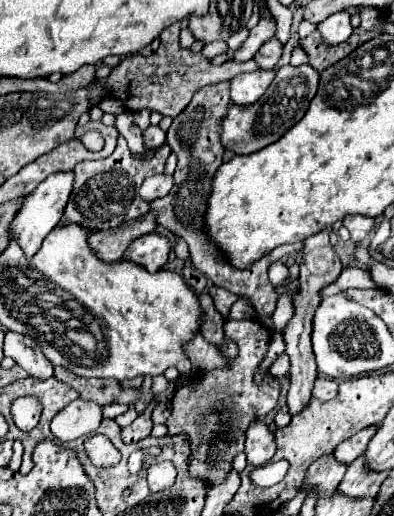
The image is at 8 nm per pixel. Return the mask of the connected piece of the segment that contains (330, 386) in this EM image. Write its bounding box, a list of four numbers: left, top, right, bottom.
[312,377,338,401]

